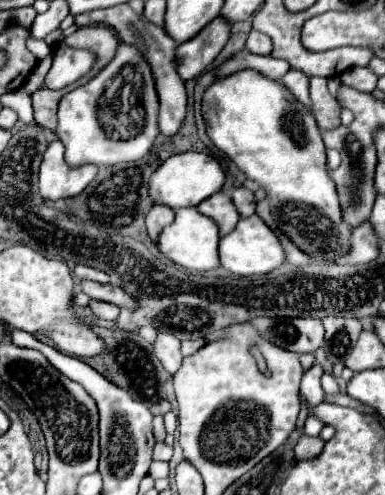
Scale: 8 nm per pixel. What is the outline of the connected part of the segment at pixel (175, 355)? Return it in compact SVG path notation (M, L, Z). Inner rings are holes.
M159 332L159 338L155 342L155 352L169 374L175 374L181 368L181 364L183 364L181 342L173 334Z

